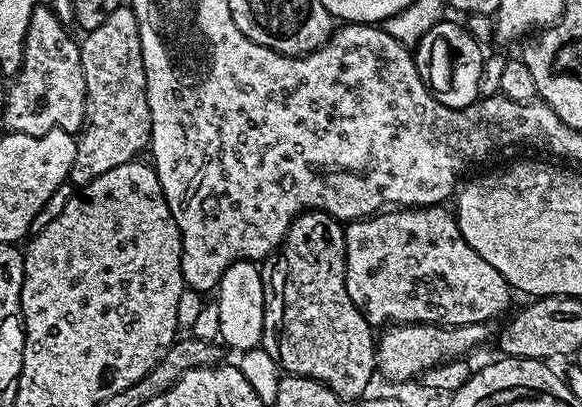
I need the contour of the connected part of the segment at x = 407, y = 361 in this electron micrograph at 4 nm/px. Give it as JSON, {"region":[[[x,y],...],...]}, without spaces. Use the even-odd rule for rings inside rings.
{"region":[[[498,318],[486,323],[472,323],[457,327],[443,327],[432,323],[403,323],[393,325],[384,332],[385,336],[376,340],[377,371],[385,374],[393,383],[405,383],[408,379],[424,376],[438,363],[448,363],[453,359],[468,356],[475,347],[486,340],[494,342],[500,334],[501,323]]]}

